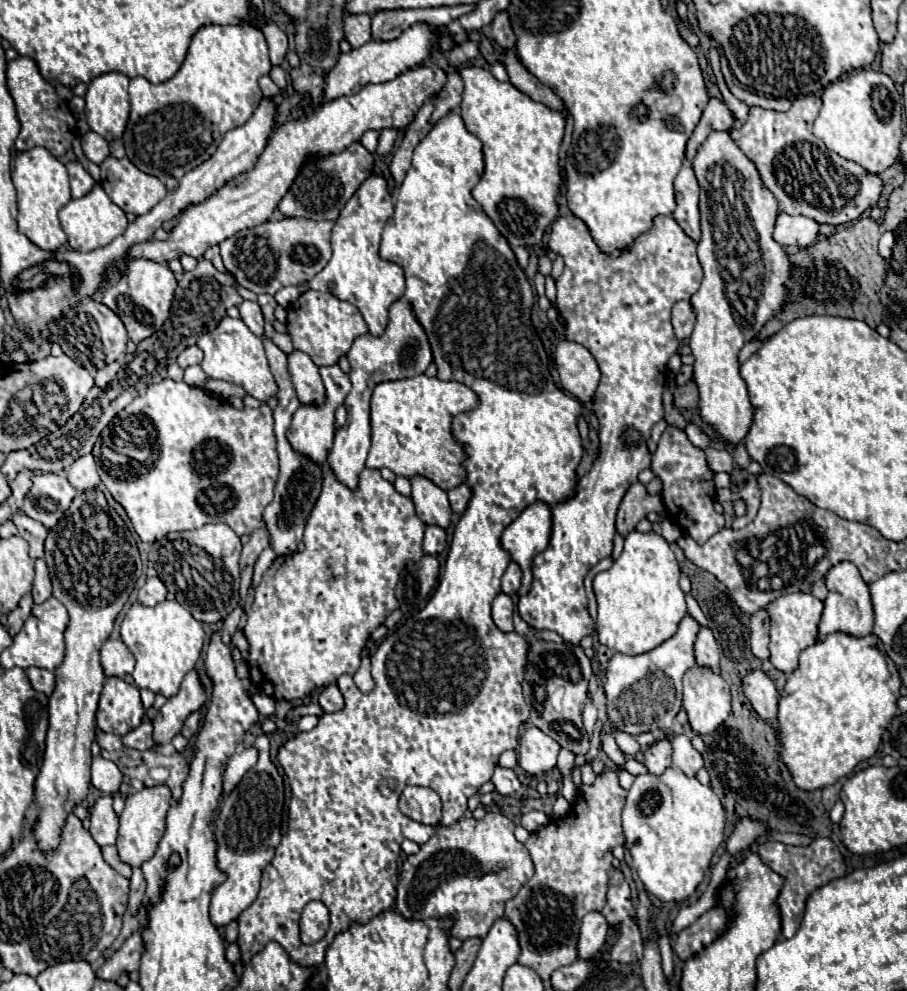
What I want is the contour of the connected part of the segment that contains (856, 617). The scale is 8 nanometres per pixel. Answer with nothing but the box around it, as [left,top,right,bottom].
[819,561,873,639]

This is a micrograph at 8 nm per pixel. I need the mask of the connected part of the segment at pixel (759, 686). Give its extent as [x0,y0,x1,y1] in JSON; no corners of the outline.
[743,671,779,731]

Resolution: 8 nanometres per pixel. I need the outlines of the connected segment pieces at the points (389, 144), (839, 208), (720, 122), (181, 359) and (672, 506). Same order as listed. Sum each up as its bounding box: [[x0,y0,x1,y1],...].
[[377,129,397,155],[731,95,883,225],[687,97,735,159],[177,345,203,369],[651,427,723,545]]

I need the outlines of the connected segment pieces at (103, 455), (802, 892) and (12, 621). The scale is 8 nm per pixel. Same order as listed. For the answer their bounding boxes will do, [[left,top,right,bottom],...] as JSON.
[[93,379,279,543],[759,839,845,939],[7,595,33,637]]

